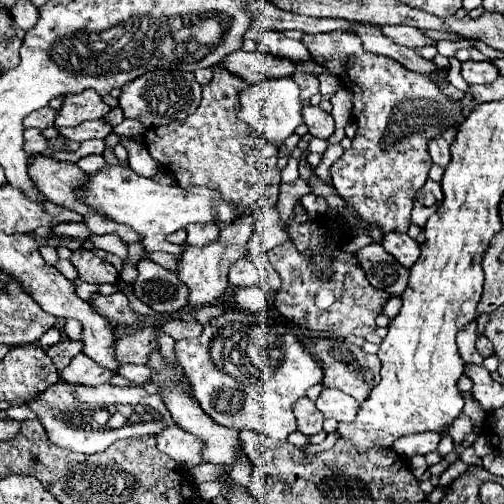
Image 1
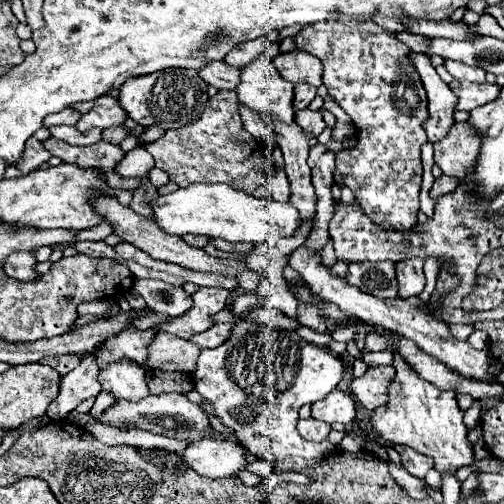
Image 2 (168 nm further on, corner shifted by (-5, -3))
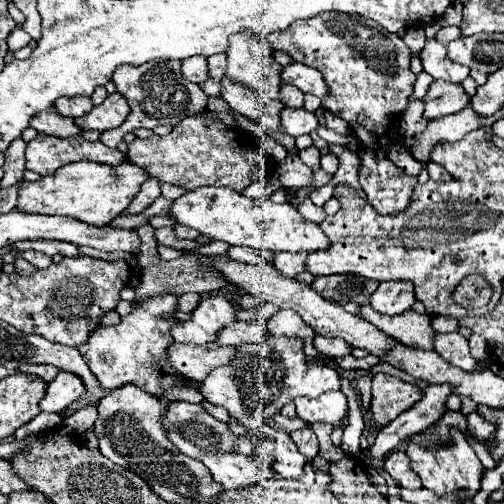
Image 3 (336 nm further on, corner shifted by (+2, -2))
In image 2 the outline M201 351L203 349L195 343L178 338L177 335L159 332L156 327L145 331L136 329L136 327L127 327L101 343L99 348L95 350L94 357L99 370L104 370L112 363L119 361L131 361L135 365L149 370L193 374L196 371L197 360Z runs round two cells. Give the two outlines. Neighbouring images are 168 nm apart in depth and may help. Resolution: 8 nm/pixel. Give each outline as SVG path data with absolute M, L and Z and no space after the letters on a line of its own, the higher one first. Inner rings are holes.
M127 327L109 337L94 352L99 370L104 370L119 361L131 361L147 369L148 347L158 332L156 327L145 331L136 327Z
M158 332L148 351L147 369L193 374L203 349L177 335Z

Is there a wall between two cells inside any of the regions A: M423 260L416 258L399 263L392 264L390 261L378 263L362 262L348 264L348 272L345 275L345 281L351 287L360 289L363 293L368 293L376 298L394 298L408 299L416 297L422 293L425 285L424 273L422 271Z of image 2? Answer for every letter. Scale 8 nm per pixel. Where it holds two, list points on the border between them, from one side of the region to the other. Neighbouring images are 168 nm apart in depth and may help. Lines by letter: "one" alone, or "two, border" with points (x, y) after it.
A: two, border (394, 264), (396, 280), (397, 295)

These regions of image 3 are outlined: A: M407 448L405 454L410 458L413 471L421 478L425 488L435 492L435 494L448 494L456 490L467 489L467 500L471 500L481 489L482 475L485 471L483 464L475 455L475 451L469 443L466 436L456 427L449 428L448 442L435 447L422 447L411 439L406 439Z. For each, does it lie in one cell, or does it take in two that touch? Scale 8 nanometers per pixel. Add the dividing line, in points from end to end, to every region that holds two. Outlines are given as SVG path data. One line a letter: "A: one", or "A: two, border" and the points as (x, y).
A: one

